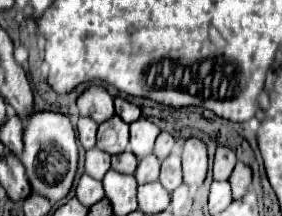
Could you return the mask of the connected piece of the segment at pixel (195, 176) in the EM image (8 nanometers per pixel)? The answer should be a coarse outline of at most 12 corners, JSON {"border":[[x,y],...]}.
{"border":[[183,143],[183,181],[193,189],[207,175],[207,145]]}

